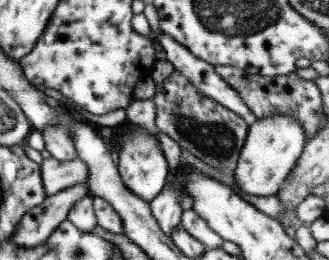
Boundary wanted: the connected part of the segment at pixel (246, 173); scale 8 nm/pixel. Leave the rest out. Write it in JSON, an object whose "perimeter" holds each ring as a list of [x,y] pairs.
{"perimeter":[[[275,114],[249,120],[245,145],[232,172],[237,186],[253,196],[275,195],[300,159],[306,146],[305,136],[301,123],[291,115]]]}

